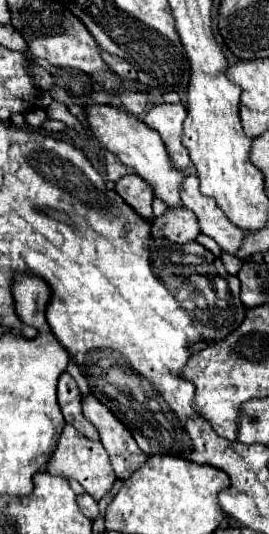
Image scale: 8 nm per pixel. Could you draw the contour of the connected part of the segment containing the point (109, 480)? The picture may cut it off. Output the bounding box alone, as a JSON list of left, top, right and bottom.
[47,425,115,501]

